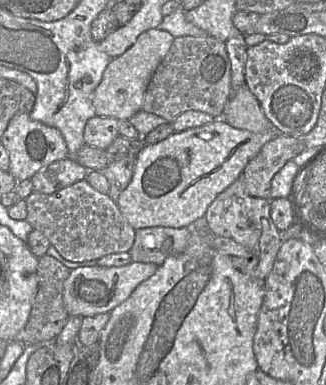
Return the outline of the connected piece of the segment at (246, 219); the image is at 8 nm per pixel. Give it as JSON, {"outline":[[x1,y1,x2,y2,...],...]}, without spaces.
{"outline":[[243,173,235,182,233,182,225,191,220,193,207,209,205,218,209,230,221,237,230,238,244,246,250,253,250,261,244,269,238,269,245,275,265,280,273,268,277,254,283,243,281,232,275,226,271,218,270,200,255,198,247,194,243,183]]}

